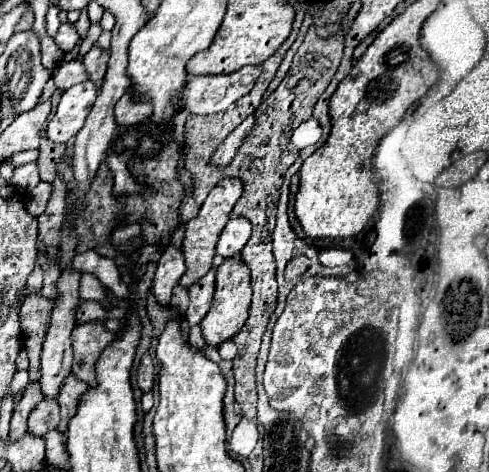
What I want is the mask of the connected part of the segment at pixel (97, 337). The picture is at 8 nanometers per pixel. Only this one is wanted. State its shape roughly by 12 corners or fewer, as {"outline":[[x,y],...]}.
{"outline":[[101,322],[73,330],[73,372],[95,384],[95,362],[115,338]]}

